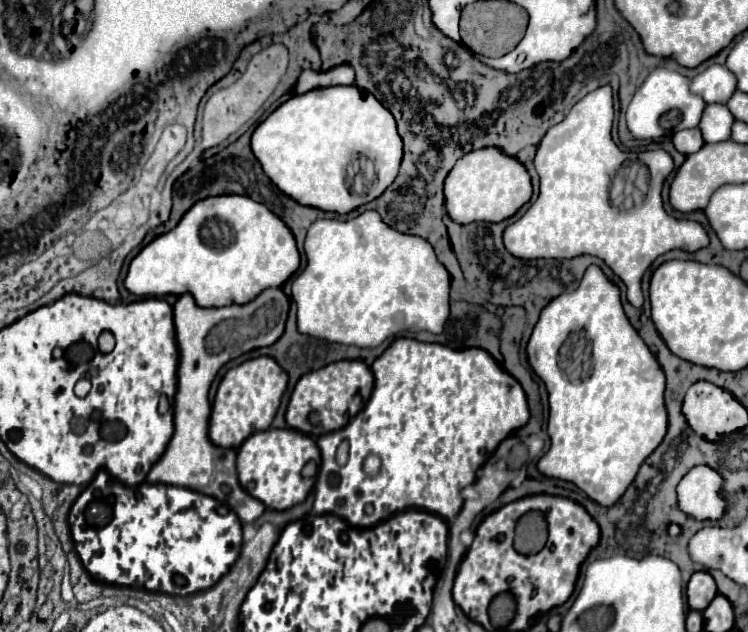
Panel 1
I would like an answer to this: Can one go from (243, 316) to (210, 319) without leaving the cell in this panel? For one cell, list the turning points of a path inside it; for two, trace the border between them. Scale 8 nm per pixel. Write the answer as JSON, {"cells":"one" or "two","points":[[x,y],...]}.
{"cells":"one","points":[[237,312]]}

